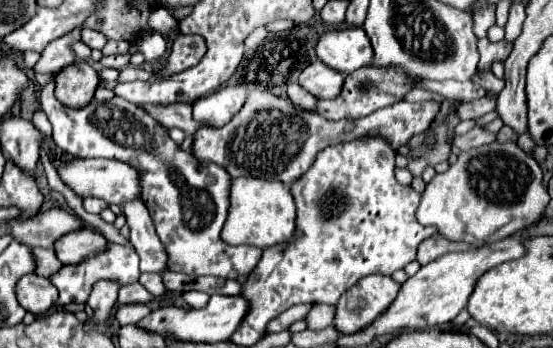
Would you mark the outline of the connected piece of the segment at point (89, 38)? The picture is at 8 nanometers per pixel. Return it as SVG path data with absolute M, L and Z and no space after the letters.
M83 28L81 30L81 42L85 42L89 48L93 50L101 50L107 42L107 38L101 34L101 32L95 32L95 30L89 30L89 28Z

